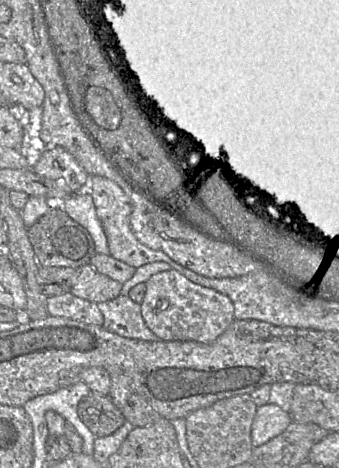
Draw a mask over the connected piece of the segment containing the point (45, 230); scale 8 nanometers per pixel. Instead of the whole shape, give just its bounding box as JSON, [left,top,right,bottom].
[27,206,95,268]

